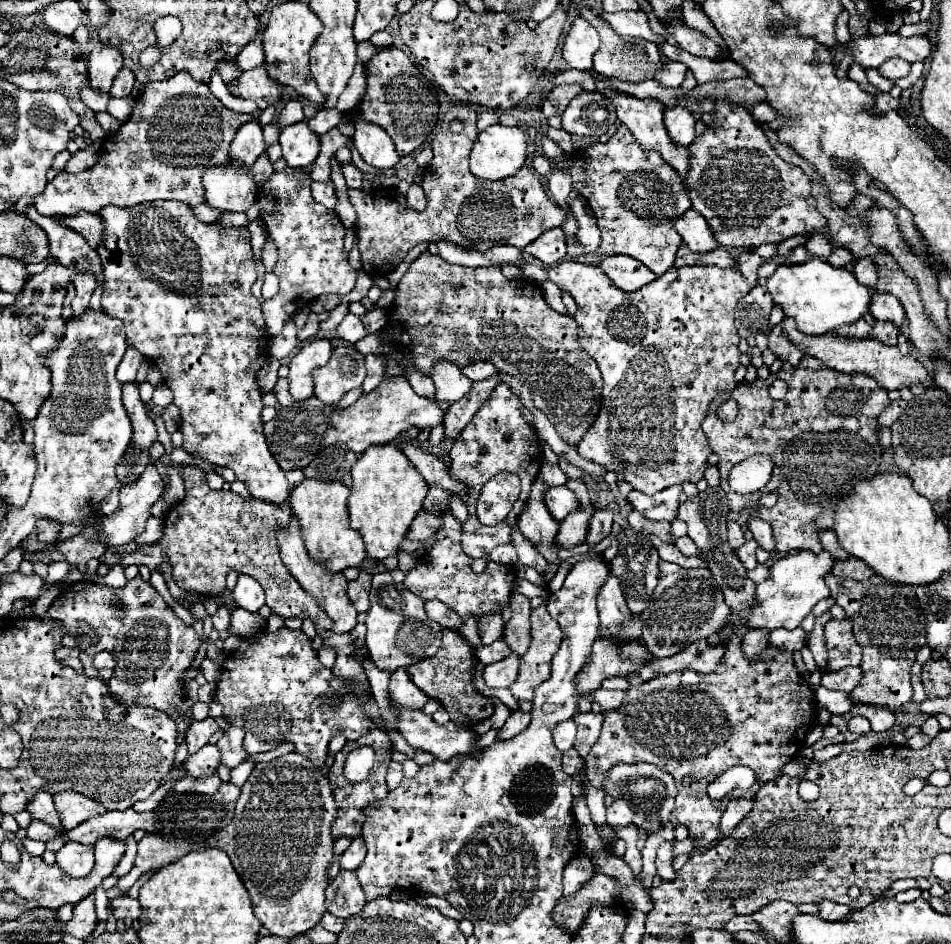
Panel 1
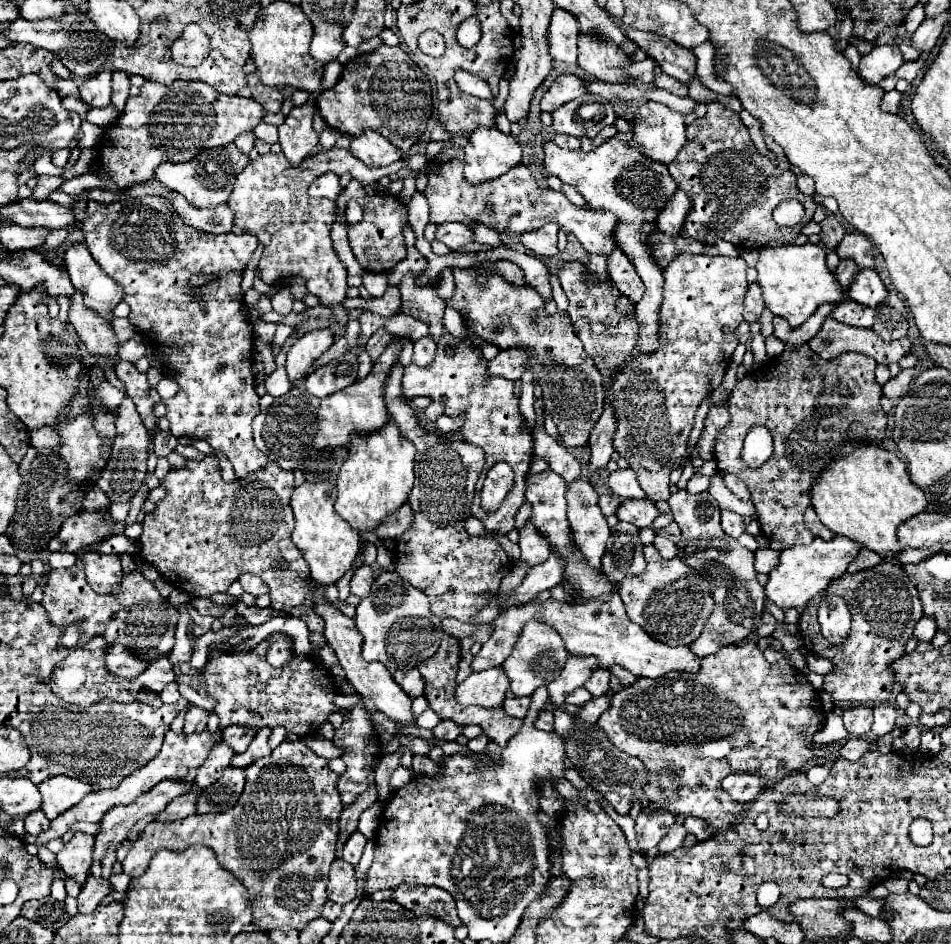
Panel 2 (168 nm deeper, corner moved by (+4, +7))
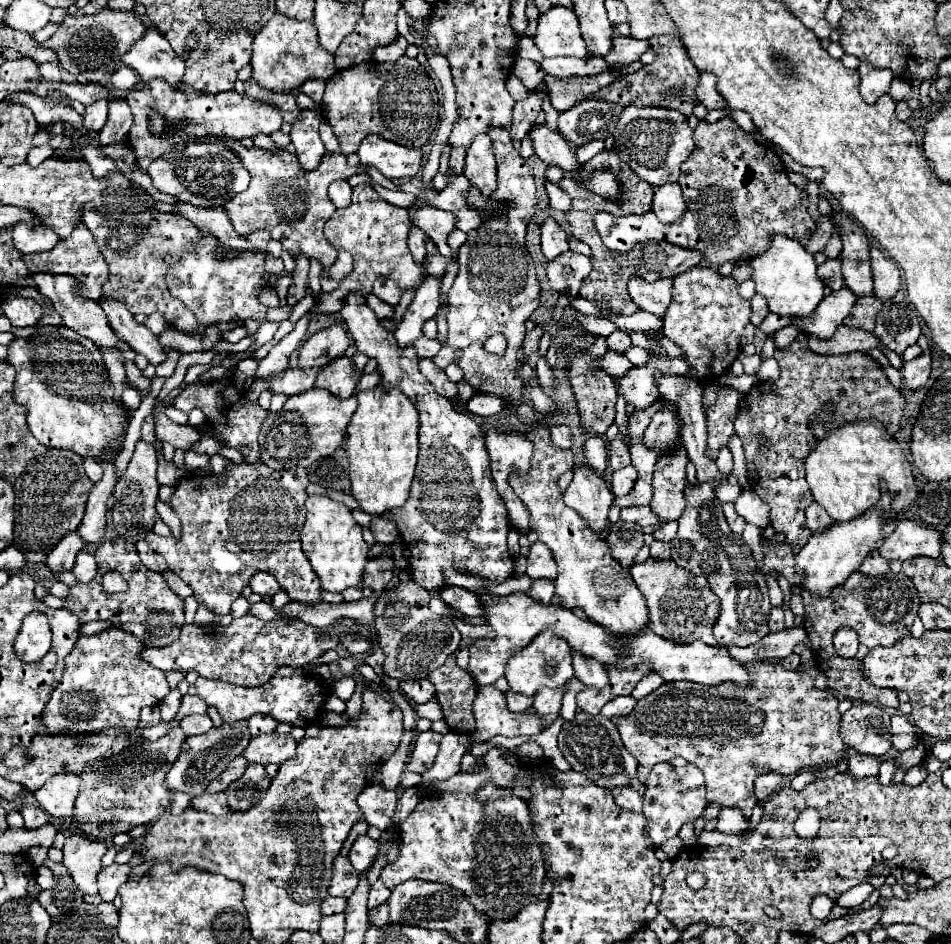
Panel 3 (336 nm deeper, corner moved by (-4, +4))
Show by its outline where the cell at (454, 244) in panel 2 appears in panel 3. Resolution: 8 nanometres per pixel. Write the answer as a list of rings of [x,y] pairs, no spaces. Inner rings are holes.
[[[415,200],[407,208],[411,222],[419,226],[429,238],[433,238],[433,242],[441,244],[441,238],[447,238],[449,232],[455,230],[455,216],[451,212],[437,210],[433,206],[423,206],[417,212],[413,212],[413,208],[415,208]]]

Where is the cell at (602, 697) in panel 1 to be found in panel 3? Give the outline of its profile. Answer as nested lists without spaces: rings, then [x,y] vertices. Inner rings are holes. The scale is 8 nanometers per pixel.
[[[573,654],[573,666],[575,666],[575,676],[585,686],[601,688],[609,682],[605,668],[599,662],[593,662],[593,658],[585,658],[583,654]]]

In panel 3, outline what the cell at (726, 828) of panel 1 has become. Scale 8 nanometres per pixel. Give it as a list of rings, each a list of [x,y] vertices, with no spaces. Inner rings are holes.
[[[769,772],[769,774],[763,774],[755,780],[755,796],[759,802],[767,800],[775,790],[779,790],[783,782],[783,776],[777,774],[777,772]]]

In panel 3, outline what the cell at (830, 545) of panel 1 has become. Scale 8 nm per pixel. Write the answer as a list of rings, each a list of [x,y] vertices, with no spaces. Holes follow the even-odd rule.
[[[811,502],[809,508],[805,510],[805,516],[807,516],[807,526],[815,532],[819,528],[827,528],[833,524],[833,520],[829,518],[829,514],[817,504],[817,502]]]

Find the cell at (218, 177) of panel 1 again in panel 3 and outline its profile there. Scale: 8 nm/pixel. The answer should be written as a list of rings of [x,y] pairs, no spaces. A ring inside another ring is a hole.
[[[185,144],[185,146],[173,146],[171,154],[163,154],[161,158],[153,160],[149,164],[147,174],[153,180],[153,186],[159,192],[177,196],[183,202],[189,202],[193,206],[203,208],[215,208],[233,198],[235,194],[243,192],[249,186],[249,172],[241,166],[237,154],[229,150],[223,144]]]

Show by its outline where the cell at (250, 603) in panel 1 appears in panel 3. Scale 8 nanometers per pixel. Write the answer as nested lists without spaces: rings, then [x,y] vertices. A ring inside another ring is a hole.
[[[257,572],[257,574],[251,578],[249,586],[253,588],[253,592],[257,592],[257,594],[261,594],[261,596],[273,596],[273,594],[277,594],[279,588],[281,588],[269,572]]]

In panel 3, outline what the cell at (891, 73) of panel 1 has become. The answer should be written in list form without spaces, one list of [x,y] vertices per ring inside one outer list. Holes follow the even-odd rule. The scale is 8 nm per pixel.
[[[861,62],[857,68],[861,74],[861,96],[867,104],[875,104],[877,98],[889,92],[893,72],[887,68],[875,68],[869,62]]]

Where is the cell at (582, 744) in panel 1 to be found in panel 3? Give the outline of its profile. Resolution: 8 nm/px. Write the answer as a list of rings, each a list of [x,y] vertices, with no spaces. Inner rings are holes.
[[[621,696],[617,700],[611,700],[603,710],[601,714],[607,716],[607,718],[613,718],[613,716],[625,716],[633,710],[633,706],[637,704],[637,700],[633,700],[631,696]]]

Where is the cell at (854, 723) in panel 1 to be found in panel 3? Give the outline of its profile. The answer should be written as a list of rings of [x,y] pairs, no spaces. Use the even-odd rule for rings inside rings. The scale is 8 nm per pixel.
[[[853,704],[851,710],[847,710],[841,716],[841,740],[855,748],[861,754],[867,756],[885,756],[891,750],[891,722],[889,722],[889,710],[873,704]]]

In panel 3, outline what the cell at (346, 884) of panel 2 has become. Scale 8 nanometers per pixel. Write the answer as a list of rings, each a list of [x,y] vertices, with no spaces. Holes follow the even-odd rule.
[[[337,856],[333,862],[333,876],[331,876],[331,884],[329,884],[329,894],[349,898],[353,894],[353,890],[357,888],[357,882],[359,882],[359,874],[351,866],[349,858]]]

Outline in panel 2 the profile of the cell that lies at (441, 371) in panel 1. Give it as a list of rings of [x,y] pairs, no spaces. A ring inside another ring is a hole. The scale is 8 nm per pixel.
[[[421,337],[419,341],[415,341],[413,347],[415,347],[413,363],[419,367],[429,367],[437,351],[437,343],[433,341],[433,337]]]

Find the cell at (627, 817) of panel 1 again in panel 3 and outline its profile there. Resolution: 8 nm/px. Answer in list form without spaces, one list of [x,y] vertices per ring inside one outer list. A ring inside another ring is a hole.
[[[613,788],[613,796],[615,796],[615,802],[617,802],[621,808],[635,810],[635,812],[641,810],[639,794],[637,794],[633,788]]]

